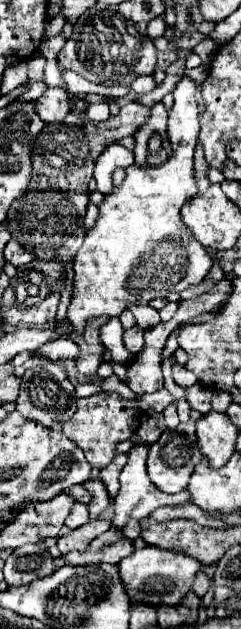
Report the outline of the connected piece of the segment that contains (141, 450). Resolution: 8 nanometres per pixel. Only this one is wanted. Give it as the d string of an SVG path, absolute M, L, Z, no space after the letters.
M135 445L131 451L129 451L129 459L119 475L119 481L121 481L121 487L119 487L119 493L117 497L113 499L113 505L115 505L115 519L113 523L123 529L123 525L129 521L129 519L143 519L147 517L149 513L153 513L155 509L159 507L165 507L165 505L183 505L183 503L191 503L191 497L189 497L189 491L181 491L179 497L173 497L173 495L165 495L161 493L149 479L149 473L147 473L147 455L149 455L149 447L147 445Z

